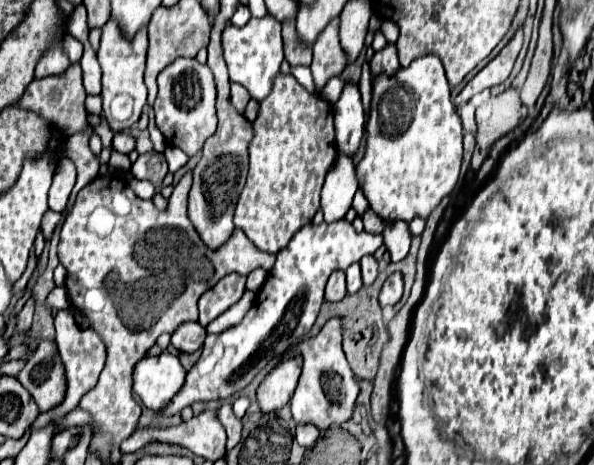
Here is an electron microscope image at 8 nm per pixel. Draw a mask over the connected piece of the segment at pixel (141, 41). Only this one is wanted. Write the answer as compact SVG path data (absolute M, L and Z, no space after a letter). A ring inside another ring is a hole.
M108 21L102 27L102 39L100 39L100 49L98 49L98 63L102 67L102 101L104 101L104 115L108 119L108 125L112 131L124 131L128 129L132 123L138 121L142 107L146 105L146 85L144 85L144 63L146 63L146 49L148 49L148 35L146 31L138 31L136 39L132 39L132 43L128 43L128 39L124 39L124 35L120 35L120 31L116 31L116 23ZM118 93L128 93L134 99L134 113L130 119L126 121L116 121L110 115L110 103Z

